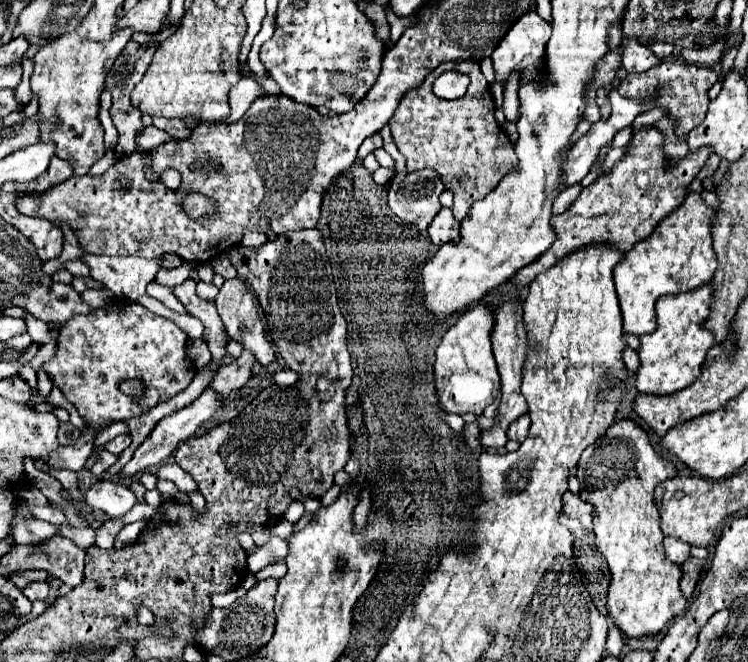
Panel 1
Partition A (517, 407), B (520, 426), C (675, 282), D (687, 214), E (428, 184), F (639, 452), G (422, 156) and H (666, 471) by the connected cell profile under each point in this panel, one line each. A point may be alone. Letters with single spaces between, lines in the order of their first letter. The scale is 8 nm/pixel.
A
B
C D
E
F H
G

